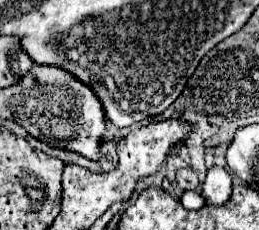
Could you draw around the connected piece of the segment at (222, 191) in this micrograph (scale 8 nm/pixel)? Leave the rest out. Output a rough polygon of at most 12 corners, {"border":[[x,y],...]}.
{"border":[[211,167],[201,191],[207,205],[231,199],[231,175]]}

